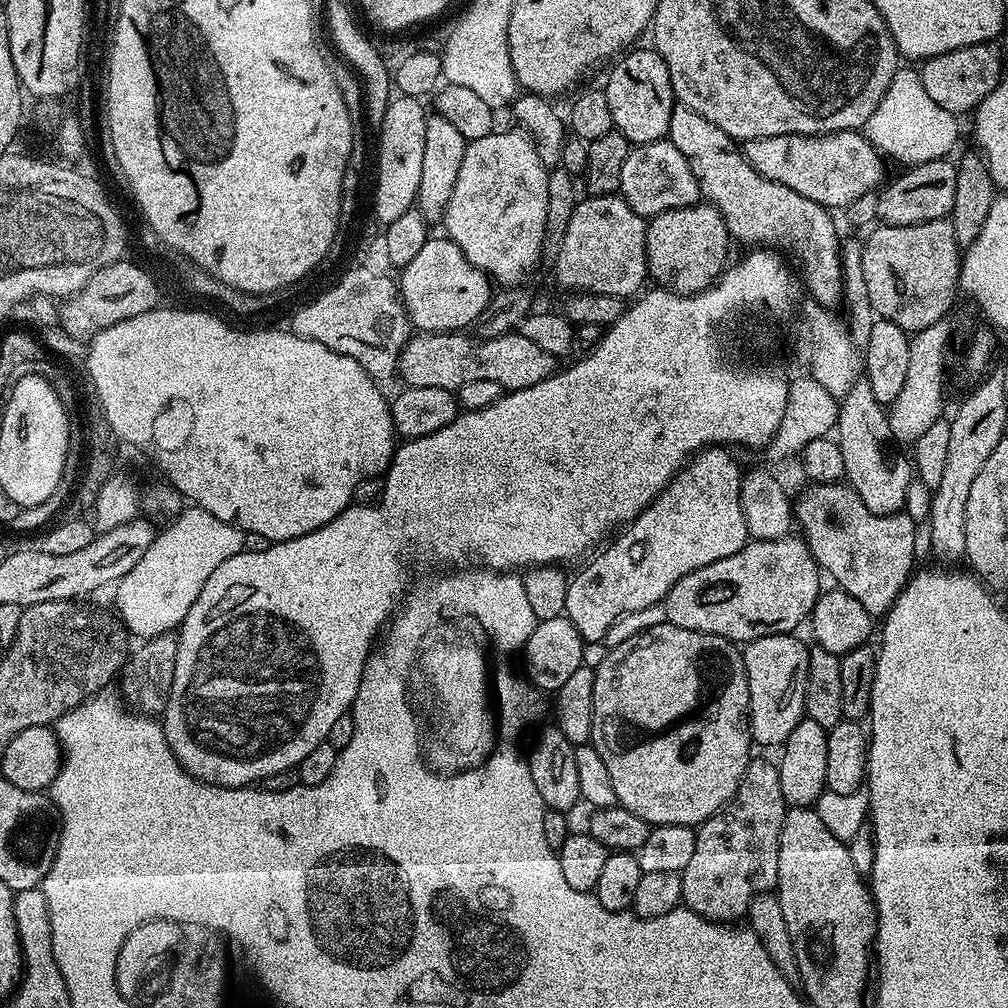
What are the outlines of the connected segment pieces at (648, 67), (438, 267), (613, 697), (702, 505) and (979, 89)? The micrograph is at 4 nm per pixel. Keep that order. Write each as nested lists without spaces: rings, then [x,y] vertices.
[[[647,47],[625,51],[611,65],[613,68],[608,76],[608,85],[602,88],[606,102],[610,102],[613,129],[623,134],[632,146],[665,139],[670,130],[674,103],[670,70],[666,70],[666,62],[657,54],[655,47]]]
[[[430,238],[421,252],[398,272],[400,301],[411,327],[421,333],[468,330],[489,311],[494,295],[494,284],[488,275],[471,264],[452,240],[439,239]]]
[[[661,622],[661,624],[654,625],[653,628],[646,629],[645,632],[638,633],[637,636],[626,637],[617,648],[609,647],[605,654],[605,660],[594,671],[596,677],[594,678],[594,690],[592,691],[592,734],[590,743],[594,750],[598,750],[598,755],[602,758],[606,771],[610,774],[610,783],[614,786],[614,794],[616,795],[616,802],[619,807],[630,810],[630,814],[638,814],[638,818],[642,818],[650,826],[657,824],[690,824],[699,826],[704,821],[710,819],[717,810],[723,808],[732,799],[732,795],[735,794],[742,782],[744,771],[750,766],[748,755],[751,754],[752,748],[754,749],[754,741],[750,731],[750,713],[748,710],[750,690],[748,689],[748,679],[744,669],[744,658],[741,649],[733,641],[729,640],[726,636],[711,636],[705,632],[698,632],[694,628],[675,628],[673,624]]]
[[[724,446],[700,449],[648,503],[646,510],[642,510],[615,537],[617,540],[601,556],[593,555],[593,560],[576,577],[573,575],[569,579],[564,615],[574,624],[582,639],[586,642],[603,641],[606,637],[604,635],[623,616],[644,612],[655,604],[657,607],[668,591],[682,578],[686,578],[686,574],[697,572],[702,566],[710,566],[722,558],[730,558],[730,554],[738,554],[738,550],[742,550],[748,543],[750,537],[740,501],[742,468],[736,465],[735,458],[728,452],[731,451]]]
[[[992,42],[975,44],[932,56],[919,65],[922,86],[943,109],[955,114],[971,113],[998,86],[1000,73],[1005,71],[1006,64],[996,46]]]

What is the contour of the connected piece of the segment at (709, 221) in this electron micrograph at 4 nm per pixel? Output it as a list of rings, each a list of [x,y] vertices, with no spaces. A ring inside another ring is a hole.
[[[697,202],[691,208],[666,210],[647,221],[646,262],[648,274],[659,287],[693,296],[705,292],[720,278],[728,260],[730,237],[722,214],[707,202]]]

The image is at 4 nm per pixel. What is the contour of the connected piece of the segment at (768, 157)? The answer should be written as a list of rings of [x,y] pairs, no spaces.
[[[863,131],[831,132],[821,136],[803,136],[802,134],[778,134],[774,138],[754,138],[742,144],[745,158],[762,174],[762,178],[770,178],[770,182],[782,182],[782,186],[790,186],[802,198],[810,198],[810,202],[818,202],[829,210],[847,209],[848,204],[859,200],[867,192],[875,192],[885,183],[885,157],[876,150]]]

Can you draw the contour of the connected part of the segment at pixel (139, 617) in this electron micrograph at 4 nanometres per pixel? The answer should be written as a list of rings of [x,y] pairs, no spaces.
[[[195,506],[187,507],[164,527],[132,571],[117,581],[114,590],[121,623],[140,640],[175,631],[209,576],[222,562],[243,551],[244,547],[243,532]]]

